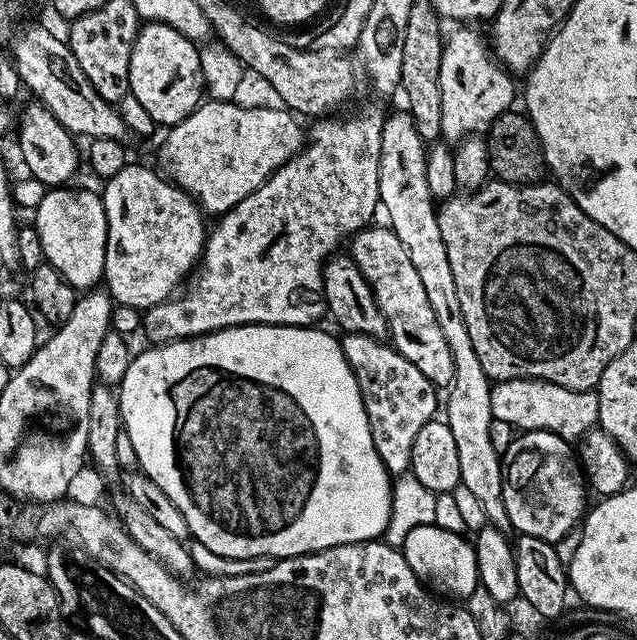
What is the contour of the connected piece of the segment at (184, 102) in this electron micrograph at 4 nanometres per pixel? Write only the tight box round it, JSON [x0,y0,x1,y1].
[129,21,203,127]

